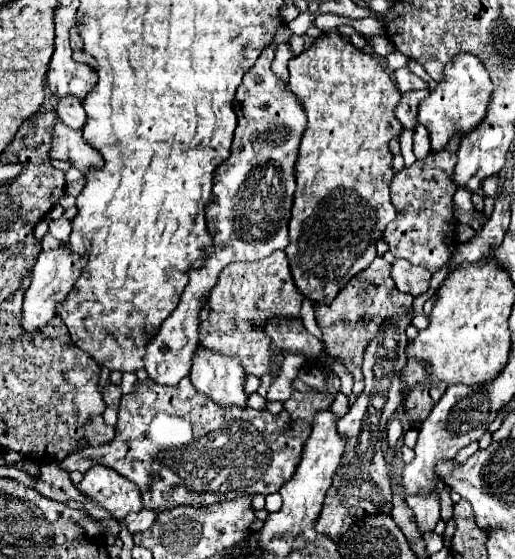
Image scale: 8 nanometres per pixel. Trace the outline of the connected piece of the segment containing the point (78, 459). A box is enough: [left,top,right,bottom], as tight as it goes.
[60,378,310,510]

